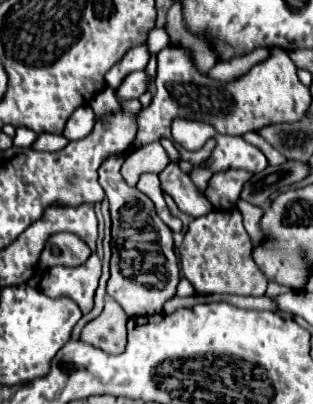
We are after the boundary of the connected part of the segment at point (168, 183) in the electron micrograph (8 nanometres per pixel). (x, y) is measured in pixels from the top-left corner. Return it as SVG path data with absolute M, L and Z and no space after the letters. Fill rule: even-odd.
M168 164L168 168L160 174L160 182L164 192L174 198L174 202L182 212L198 218L214 210L214 206L204 196L204 192L196 188L190 174L182 172L178 164Z

